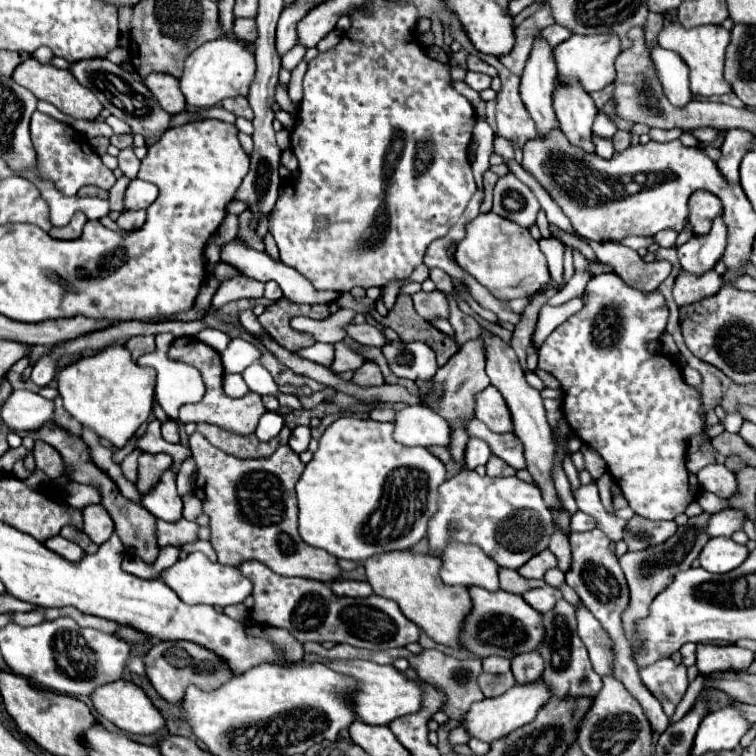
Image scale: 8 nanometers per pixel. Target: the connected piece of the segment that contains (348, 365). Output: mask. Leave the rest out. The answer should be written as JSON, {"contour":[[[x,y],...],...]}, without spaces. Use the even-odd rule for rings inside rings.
{"contour":[[[342,341],[334,343],[334,353],[336,353],[336,359],[334,359],[332,367],[330,367],[334,373],[356,371],[364,363],[364,359],[356,351],[352,351],[346,343],[342,343]]]}

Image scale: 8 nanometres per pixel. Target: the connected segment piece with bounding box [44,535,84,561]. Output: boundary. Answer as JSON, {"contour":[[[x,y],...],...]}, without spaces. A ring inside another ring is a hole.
{"contour":[[[56,535],[56,537],[48,539],[44,545],[46,545],[48,549],[52,549],[54,553],[62,555],[62,557],[64,557],[64,559],[68,559],[68,561],[80,561],[80,559],[84,557],[84,551],[82,551],[76,543],[68,541],[68,539],[60,537],[60,535]]]}

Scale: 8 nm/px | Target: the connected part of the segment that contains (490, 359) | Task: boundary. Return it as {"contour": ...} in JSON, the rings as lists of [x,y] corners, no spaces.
{"contour":[[[482,327],[480,333],[482,341],[484,341],[484,351],[486,351],[486,375],[490,377],[492,385],[502,393],[502,397],[506,399],[510,413],[512,413],[512,421],[514,421],[514,435],[524,443],[524,453],[526,453],[526,461],[528,461],[528,471],[532,473],[532,477],[538,481],[538,487],[542,489],[542,497],[548,503],[548,507],[552,507],[554,503],[560,503],[558,493],[554,489],[554,481],[552,481],[552,457],[554,457],[554,439],[552,439],[552,429],[546,421],[546,411],[542,405],[542,397],[540,391],[532,389],[524,377],[524,371],[518,363],[518,357],[514,353],[514,349],[504,343],[500,337],[496,337],[494,333],[490,333],[486,327]]]}

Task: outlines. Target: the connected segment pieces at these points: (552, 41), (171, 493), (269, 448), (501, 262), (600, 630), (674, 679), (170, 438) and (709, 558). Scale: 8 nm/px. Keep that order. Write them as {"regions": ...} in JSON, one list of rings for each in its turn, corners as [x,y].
{"regions":[[[[550,25],[550,27],[546,27],[544,31],[542,31],[542,37],[548,41],[548,45],[550,47],[556,47],[558,43],[562,43],[562,41],[566,41],[568,37],[570,37],[572,33],[566,29],[566,27],[562,27],[562,25]]],[[[170,467],[148,493],[142,493],[142,505],[158,519],[178,521],[182,517],[182,499],[176,491],[176,471]]],[[[198,425],[198,431],[216,447],[226,453],[232,453],[240,459],[258,459],[272,455],[280,445],[288,443],[290,431],[280,431],[272,441],[260,441],[254,433],[250,435],[234,435],[216,425]]],[[[492,211],[478,215],[466,225],[466,237],[458,243],[454,257],[456,263],[496,299],[532,297],[538,291],[544,291],[550,283],[546,257],[540,251],[538,241],[532,239],[530,231],[514,225],[512,221],[504,221],[504,217],[498,217]]],[[[578,603],[576,619],[578,619],[578,635],[590,653],[594,671],[602,677],[612,675],[612,639],[608,637],[600,621],[584,607],[584,603]]],[[[660,659],[640,669],[640,679],[654,693],[666,695],[666,701],[662,701],[662,707],[668,717],[674,713],[676,705],[682,701],[688,689],[686,667],[682,663],[676,665],[672,659]]],[[[166,421],[164,425],[162,425],[162,435],[164,435],[164,439],[168,441],[168,443],[180,443],[180,437],[178,437],[178,425],[176,425],[176,421]]],[[[716,537],[704,545],[698,561],[700,567],[710,573],[728,573],[742,565],[746,557],[748,557],[746,545],[734,543],[730,537]]]]}

